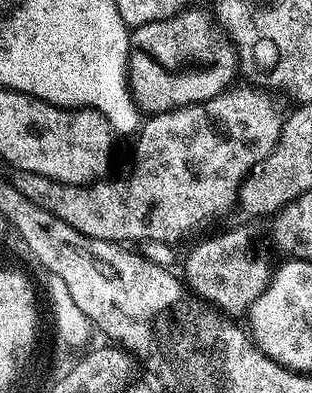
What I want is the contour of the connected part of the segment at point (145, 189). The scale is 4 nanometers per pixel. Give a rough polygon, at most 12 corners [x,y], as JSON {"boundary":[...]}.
{"boundary":[[243,84],[153,113],[129,177],[16,185],[82,235],[180,241],[237,204],[282,113]]}

